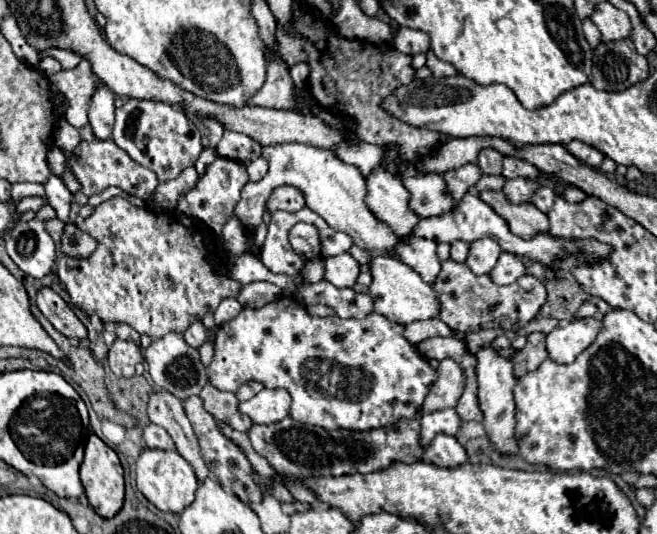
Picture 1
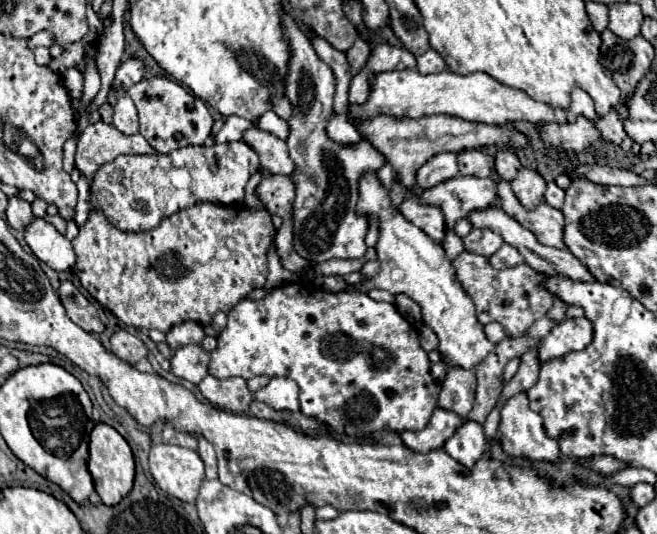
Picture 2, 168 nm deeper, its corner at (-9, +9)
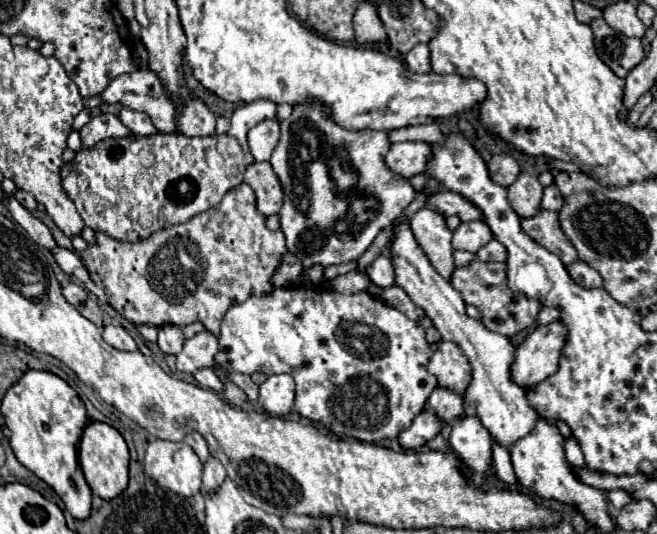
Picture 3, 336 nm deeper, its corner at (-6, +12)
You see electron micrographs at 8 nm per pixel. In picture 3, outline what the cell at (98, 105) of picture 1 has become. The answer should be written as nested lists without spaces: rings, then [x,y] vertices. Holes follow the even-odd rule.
[[[122,108],[122,112],[120,112],[118,118],[120,118],[120,122],[122,122],[124,126],[128,126],[128,128],[132,130],[132,134],[136,134],[136,136],[150,136],[150,134],[156,132],[156,128],[152,126],[150,118],[148,118],[144,112],[136,112],[136,110],[132,110],[132,108]]]

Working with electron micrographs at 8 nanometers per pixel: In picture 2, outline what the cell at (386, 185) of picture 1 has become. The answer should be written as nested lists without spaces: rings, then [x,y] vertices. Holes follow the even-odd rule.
[[[415,191],[407,193],[407,197],[405,197],[403,205],[401,205],[401,215],[405,215],[405,219],[409,223],[413,223],[419,229],[423,229],[431,239],[443,243],[443,239],[447,235],[445,213],[435,205],[419,203]]]

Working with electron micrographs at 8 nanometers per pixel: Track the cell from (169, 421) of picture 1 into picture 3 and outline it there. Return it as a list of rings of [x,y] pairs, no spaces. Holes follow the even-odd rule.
[[[210,456],[206,462],[204,462],[204,476],[202,476],[202,492],[212,492],[216,490],[226,478],[226,470],[224,466],[220,464],[220,460],[216,460],[214,456]]]

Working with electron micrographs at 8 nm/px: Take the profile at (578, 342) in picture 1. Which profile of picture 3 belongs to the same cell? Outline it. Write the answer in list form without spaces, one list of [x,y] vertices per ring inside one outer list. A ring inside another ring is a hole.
[[[562,320],[538,326],[530,336],[518,344],[512,364],[512,380],[522,388],[532,388],[552,376],[560,362],[568,326]]]

